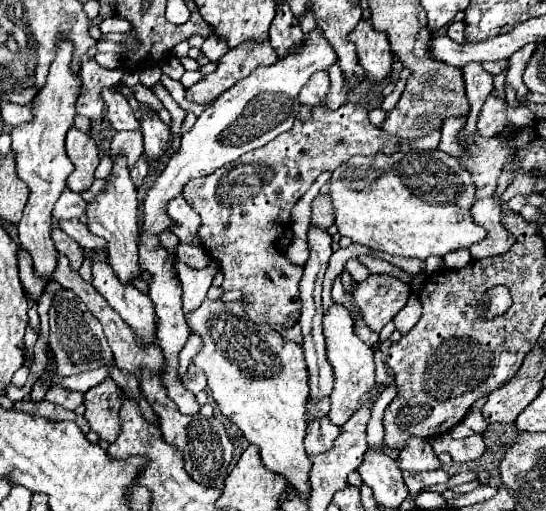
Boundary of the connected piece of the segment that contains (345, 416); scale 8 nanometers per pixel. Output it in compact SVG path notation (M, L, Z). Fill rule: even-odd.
M334 303L324 315L324 335L326 335L328 361L332 363L334 369L334 389L330 395L332 409L328 419L334 425L342 427L352 417L354 411L358 411L364 403L368 403L374 397L374 389L378 387L374 379L374 351L354 333L350 311L338 303Z

